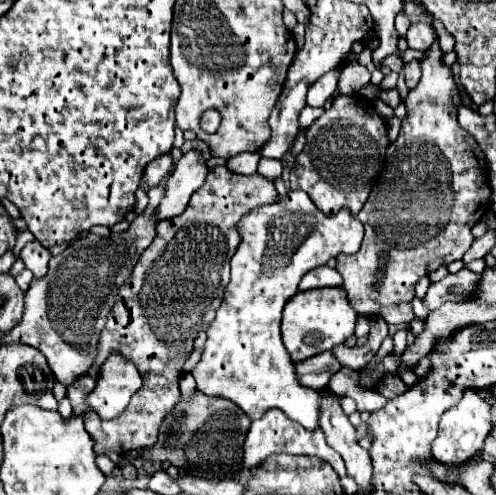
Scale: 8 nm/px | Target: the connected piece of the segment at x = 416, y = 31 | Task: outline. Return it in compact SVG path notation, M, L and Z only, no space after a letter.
M413 23L405 35L407 43L411 49L419 49L425 51L431 47L431 43L435 41L435 29L431 23Z

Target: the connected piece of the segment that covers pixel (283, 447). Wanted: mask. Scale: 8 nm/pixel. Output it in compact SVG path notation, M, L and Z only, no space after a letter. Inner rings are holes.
M269 409L261 419L253 421L245 439L245 457L243 457L243 467L257 467L259 463L263 463L263 459L267 459L273 453L291 453L291 455L315 455L323 461L327 461L335 471L339 471L339 475L345 475L345 463L341 459L341 455L337 451L333 451L331 447L327 447L325 443L325 435L321 429L315 431L307 431L303 425L287 419L287 415L279 409Z

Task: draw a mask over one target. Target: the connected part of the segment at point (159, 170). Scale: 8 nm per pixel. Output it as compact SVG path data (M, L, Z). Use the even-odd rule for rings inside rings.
M163 155L155 161L151 161L147 167L145 167L145 173L143 173L143 181L149 185L149 187L155 187L161 183L161 179L169 173L171 169L171 155Z

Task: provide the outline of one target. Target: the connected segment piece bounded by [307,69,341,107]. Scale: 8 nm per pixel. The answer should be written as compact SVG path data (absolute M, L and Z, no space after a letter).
M335 69L335 71L329 71L327 75L323 75L319 81L315 81L307 93L307 105L323 107L325 99L329 99L333 95L333 91L339 83L339 75L341 75L341 69Z

